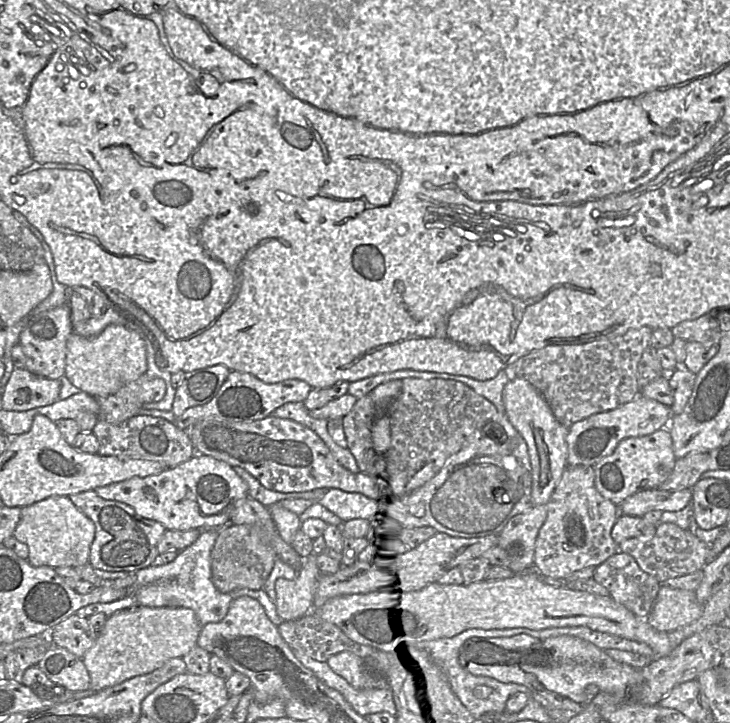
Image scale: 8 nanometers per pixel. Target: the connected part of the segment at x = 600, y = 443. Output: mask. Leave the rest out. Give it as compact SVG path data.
M638 395L633 400L612 410L596 413L573 423L568 427L566 435L568 466L594 466L610 455L621 440L627 437L644 436L667 427L672 416L670 406Z

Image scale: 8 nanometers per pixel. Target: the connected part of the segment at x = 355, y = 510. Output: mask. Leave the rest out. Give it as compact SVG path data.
M398 370L349 382L347 393L359 399L382 383L405 378L444 379L464 383L495 405L498 411L496 422L501 424L499 432L498 428L492 428L492 424L486 424L482 430L476 429L468 438L468 443L430 481L412 493L399 494L389 499L371 499L360 493L335 488L328 489L318 503L337 515L342 522L370 520L376 514L394 514L403 516L413 526L431 526L437 532L463 538L500 533L513 516L533 508L532 469L527 444L509 421L503 403L503 389L509 382L505 371L500 371L490 380L480 381L455 374Z

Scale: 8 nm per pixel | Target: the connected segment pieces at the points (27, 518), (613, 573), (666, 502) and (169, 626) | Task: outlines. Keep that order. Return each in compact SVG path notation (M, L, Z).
M50 496L20 508L21 519L12 536L28 546L27 560L32 566L80 567L89 563L95 525L68 496Z
M620 550L597 566L592 578L609 591L614 601L640 617L647 617L662 586L658 579L644 572L631 555Z
M658 488L645 489L636 492L635 494L624 499L619 505L620 514L642 517L645 513L651 510L661 511L678 511L691 503L692 491L691 488L681 490L661 490Z
M134 605L108 617L93 646L82 657L90 675L90 688L95 691L119 684L127 679L148 674L172 658L184 657L196 644L201 625L194 611L185 607L147 607Z

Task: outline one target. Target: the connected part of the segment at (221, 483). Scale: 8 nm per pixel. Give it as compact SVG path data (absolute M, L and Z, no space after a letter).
M195 453L189 460L159 474L130 479L101 486L95 489L99 497L115 500L131 506L135 512L149 520L161 523L167 530L188 531L225 527L230 523L230 515L238 501L248 496L245 482L234 469L224 461L204 454Z

